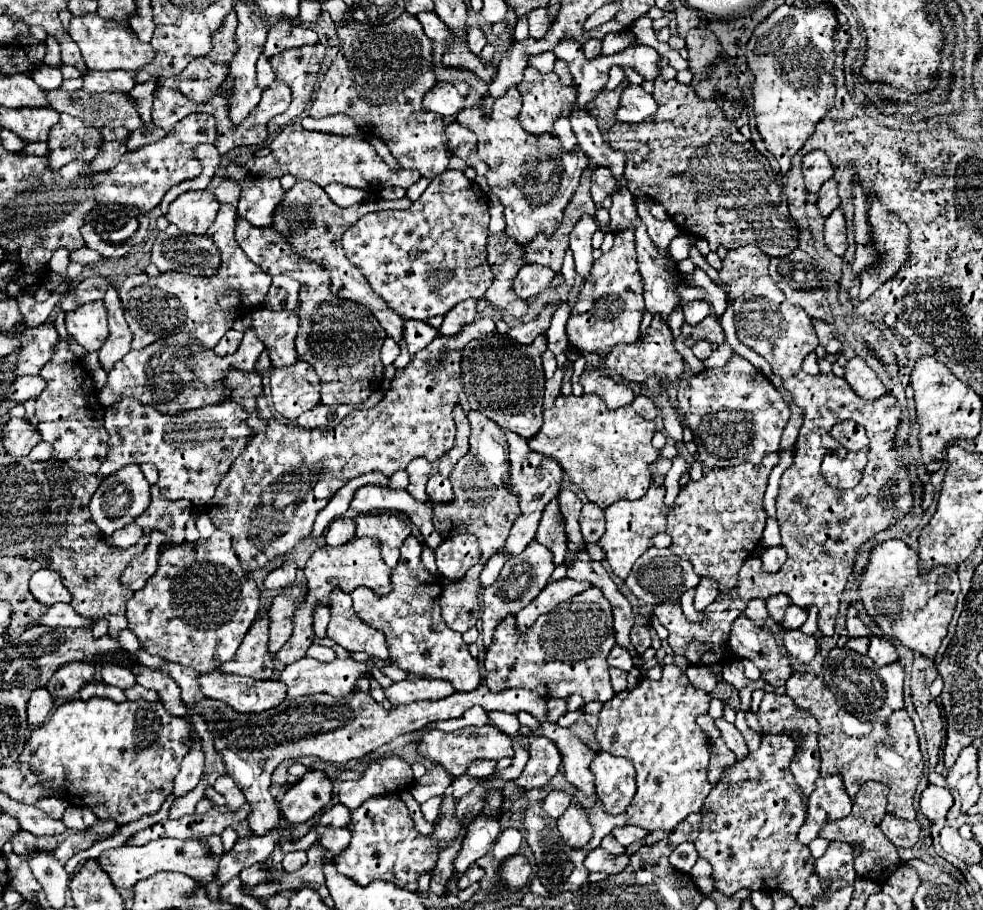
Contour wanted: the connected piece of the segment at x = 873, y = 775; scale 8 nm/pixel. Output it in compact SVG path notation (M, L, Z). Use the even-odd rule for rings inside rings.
M795 671L787 683L787 695L799 701L819 723L819 751L821 751L821 775L841 773L845 779L845 789L849 797L857 793L861 783L867 779L879 781L889 787L887 797L887 813L901 819L915 819L913 809L913 793L917 789L919 779L923 777L923 757L919 749L919 737L915 733L915 725L905 709L893 713L889 719L861 721L853 715L845 713L837 701L833 701L833 693L827 691L821 679Z

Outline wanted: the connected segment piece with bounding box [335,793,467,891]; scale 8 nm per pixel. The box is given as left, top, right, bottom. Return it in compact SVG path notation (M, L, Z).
M377 795L365 801L361 807L351 811L351 821L347 827L353 833L353 839L345 853L337 855L335 869L355 881L357 885L369 885L371 881L389 881L401 889L417 891L417 879L421 873L429 873L435 869L439 857L439 841L455 841L461 837L461 831L467 825L467 817L457 817L455 799L443 797L441 817L435 821L431 835L421 835L415 829L415 823L409 815L405 801L399 795Z

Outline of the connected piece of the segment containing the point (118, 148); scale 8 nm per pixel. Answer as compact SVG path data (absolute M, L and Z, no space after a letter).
M103 143L99 149L99 155L91 161L91 167L95 167L95 171L107 171L115 167L125 153L127 153L127 147L123 143Z

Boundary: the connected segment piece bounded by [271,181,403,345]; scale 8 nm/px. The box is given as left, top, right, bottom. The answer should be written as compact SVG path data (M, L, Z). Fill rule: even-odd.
M297 181L289 191L285 191L281 203L277 205L277 209L273 213L273 225L271 227L285 241L289 241L289 245L293 247L293 251L299 257L303 257L307 261L317 261L329 273L333 295L337 295L339 299L349 299L349 301L355 301L359 305L365 305L377 317L377 321L387 331L387 335L393 337L401 345L401 321L403 321L403 317L397 317L397 313L393 313L389 307L385 307L385 301L381 301L381 297L377 293L373 293L373 289L365 281L363 273L347 261L347 257L341 249L343 233L361 215L365 215L367 209L373 209L373 207L367 207L367 203L363 203L363 205L353 205L349 209L341 209L329 199L325 189L319 187L317 183Z

